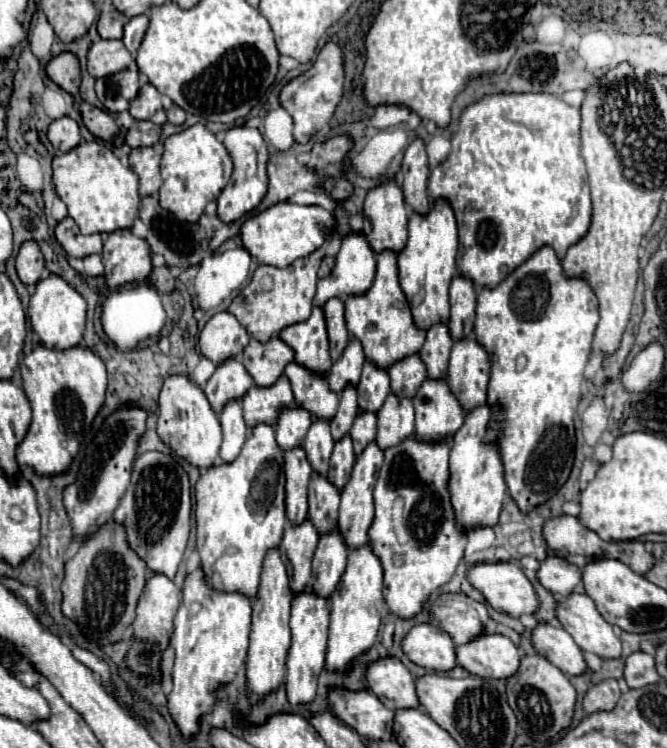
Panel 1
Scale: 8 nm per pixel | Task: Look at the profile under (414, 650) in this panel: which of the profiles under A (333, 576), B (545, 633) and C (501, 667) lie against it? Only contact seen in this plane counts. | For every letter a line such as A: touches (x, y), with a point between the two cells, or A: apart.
A: apart
B: apart
C: touches (455, 655)

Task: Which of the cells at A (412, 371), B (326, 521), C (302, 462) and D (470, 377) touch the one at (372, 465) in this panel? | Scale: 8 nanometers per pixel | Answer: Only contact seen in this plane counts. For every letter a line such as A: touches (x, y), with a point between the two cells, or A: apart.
A: apart
B: touches (338, 508)
C: apart
D: apart

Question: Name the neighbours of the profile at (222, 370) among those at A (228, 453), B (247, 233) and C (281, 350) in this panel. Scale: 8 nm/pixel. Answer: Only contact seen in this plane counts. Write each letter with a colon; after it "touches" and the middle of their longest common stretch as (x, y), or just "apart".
A: touches (227, 402)
B: apart
C: touches (246, 370)

